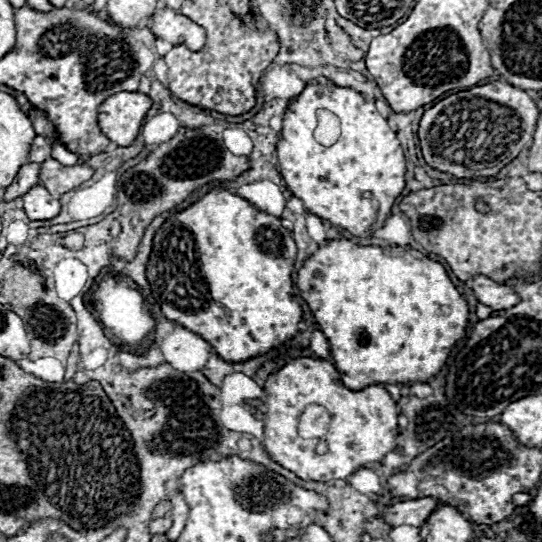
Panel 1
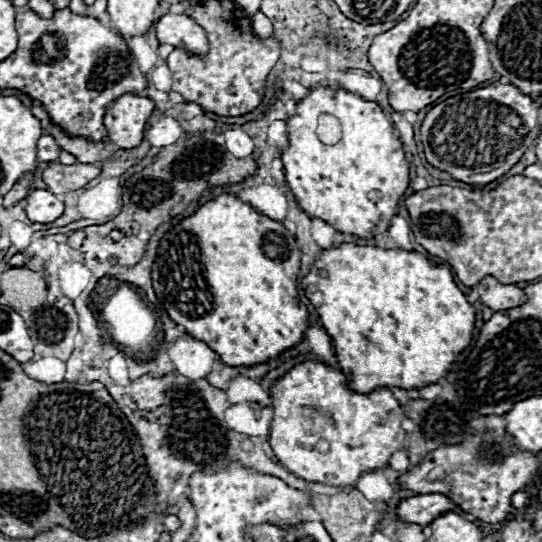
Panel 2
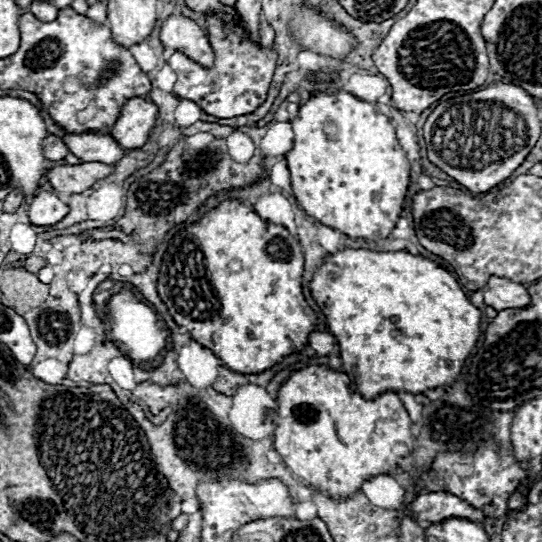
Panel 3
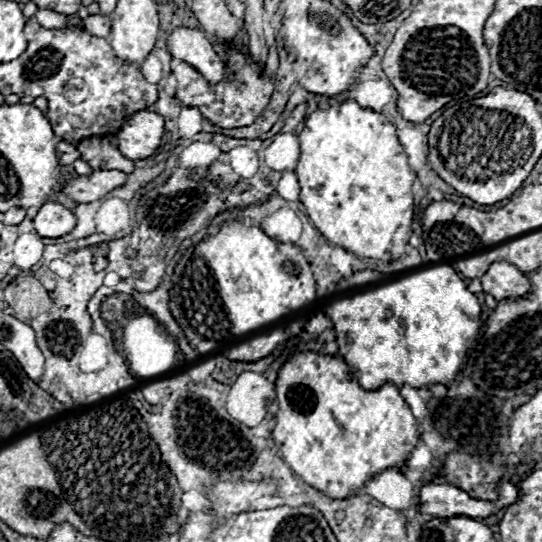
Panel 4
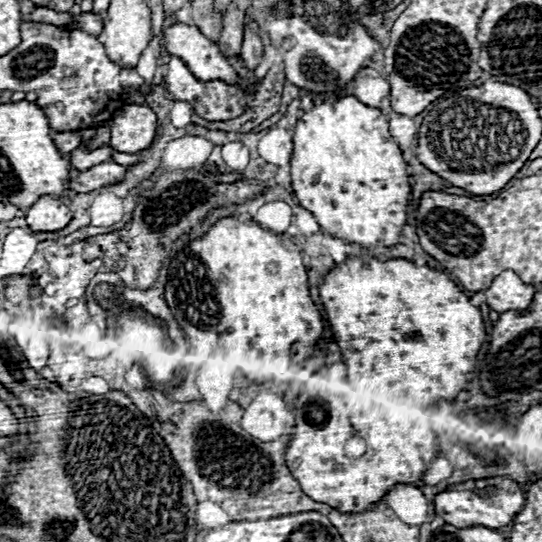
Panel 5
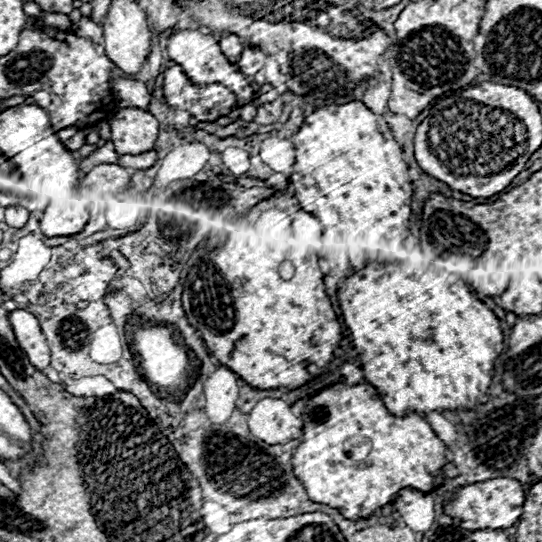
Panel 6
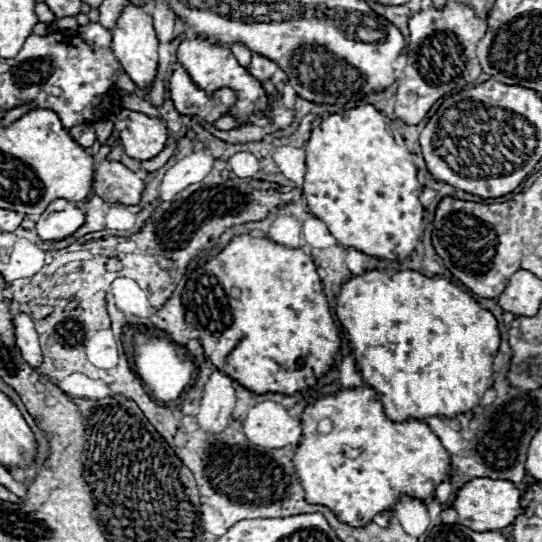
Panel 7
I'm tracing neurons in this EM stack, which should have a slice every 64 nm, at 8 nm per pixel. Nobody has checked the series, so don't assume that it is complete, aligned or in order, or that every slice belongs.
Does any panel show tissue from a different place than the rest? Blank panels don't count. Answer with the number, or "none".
none

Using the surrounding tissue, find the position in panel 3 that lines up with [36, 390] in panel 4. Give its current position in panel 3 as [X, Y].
[30, 376]

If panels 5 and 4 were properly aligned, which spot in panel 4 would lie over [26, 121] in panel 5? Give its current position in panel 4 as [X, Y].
[35, 128]

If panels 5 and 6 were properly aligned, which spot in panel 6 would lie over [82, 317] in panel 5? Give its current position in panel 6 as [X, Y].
[95, 318]

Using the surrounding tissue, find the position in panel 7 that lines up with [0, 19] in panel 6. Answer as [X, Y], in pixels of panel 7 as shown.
[7, 20]

